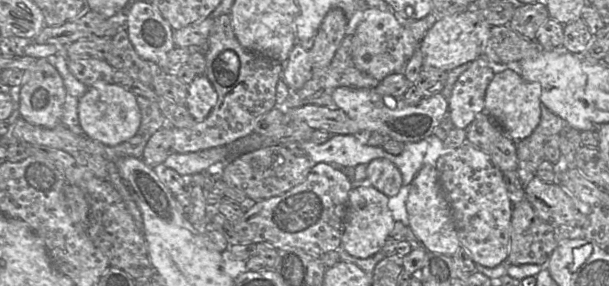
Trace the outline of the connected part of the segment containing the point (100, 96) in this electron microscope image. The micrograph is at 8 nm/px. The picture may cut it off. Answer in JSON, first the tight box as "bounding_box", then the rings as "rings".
{"bounding_box":[78,83,141,146],"rings":[[[95,83],[87,87],[78,102],[79,124],[91,140],[106,146],[116,146],[132,138],[141,121],[137,97],[126,88],[115,83]]]}

